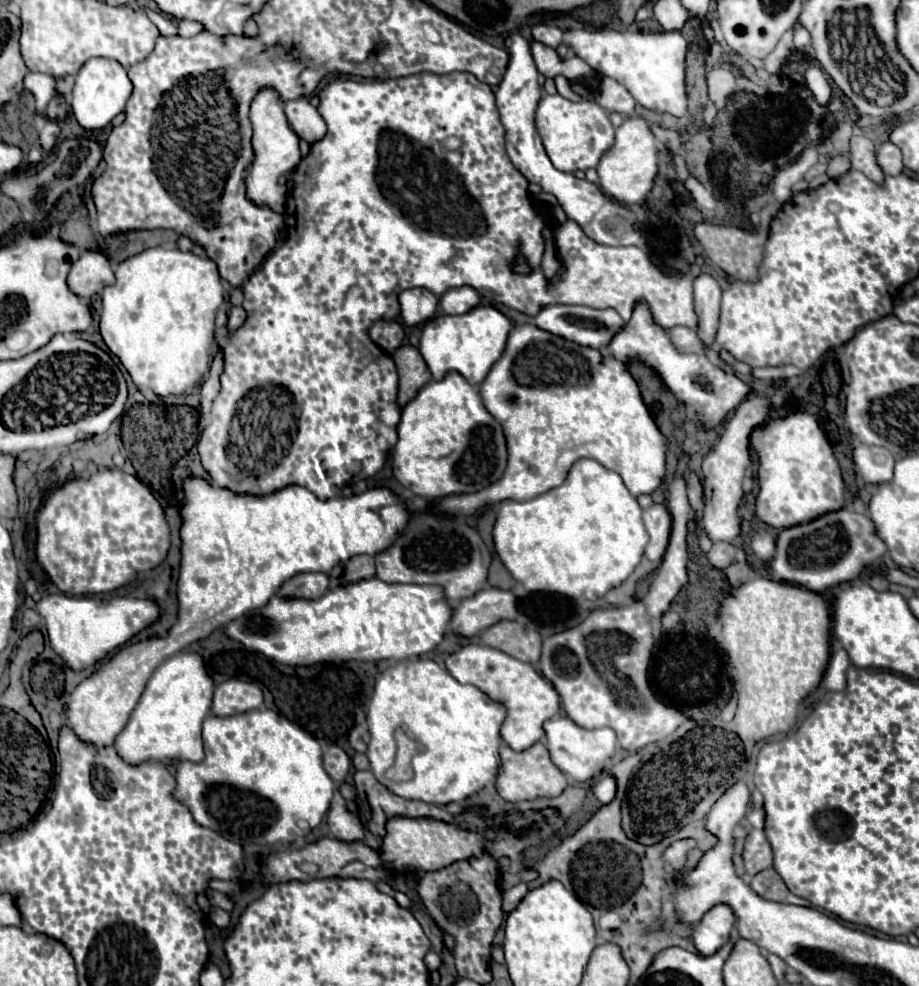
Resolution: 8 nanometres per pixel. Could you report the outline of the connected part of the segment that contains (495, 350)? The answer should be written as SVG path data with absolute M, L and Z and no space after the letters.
M473 287L449 289L447 293L441 295L439 303L441 303L443 313L447 313L447 315L437 315L423 325L421 339L419 339L419 353L423 355L435 381L443 379L447 371L457 371L471 385L477 385L485 379L485 375L491 369L491 365L495 363L495 359L499 359L499 355L503 353L507 335L513 325L495 307L479 305L481 295Z

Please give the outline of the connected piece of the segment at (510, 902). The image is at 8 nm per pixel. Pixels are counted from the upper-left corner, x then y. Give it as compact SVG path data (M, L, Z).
M519 883L517 887L505 891L505 893L503 893L503 911L507 913L507 911L515 909L517 903L523 899L525 893L527 893L527 885L525 885L525 883Z

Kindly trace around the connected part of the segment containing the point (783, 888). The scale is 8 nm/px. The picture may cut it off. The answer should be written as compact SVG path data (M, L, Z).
M763 869L757 875L753 875L751 879L751 889L765 897L765 899L783 899L783 903L791 903L791 905L801 905L801 907L813 907L807 899L801 899L797 895L793 895L787 885L783 883L783 879L779 877L779 873L775 869Z

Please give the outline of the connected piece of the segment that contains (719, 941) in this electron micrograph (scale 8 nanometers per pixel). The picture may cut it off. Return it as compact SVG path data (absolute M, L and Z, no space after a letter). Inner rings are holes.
M715 905L701 919L693 933L693 945L701 957L711 957L717 953L731 937L735 927L735 915L727 905Z

